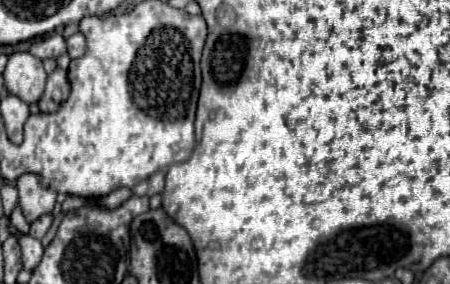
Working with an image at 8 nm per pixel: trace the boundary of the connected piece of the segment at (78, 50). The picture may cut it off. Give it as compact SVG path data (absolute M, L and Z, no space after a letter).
M75 33L73 37L67 39L67 49L69 49L69 57L77 59L85 53L85 35L83 33Z

